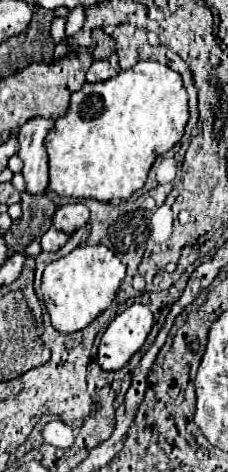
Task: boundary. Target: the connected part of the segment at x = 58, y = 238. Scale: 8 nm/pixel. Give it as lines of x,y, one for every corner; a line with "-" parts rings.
49,228
43,236
41,236
41,240
39,240
39,244
41,244
41,250
45,250
45,252
55,252
55,250
59,250
65,242
67,242
67,234
65,232
61,232
61,230
57,230
57,228

